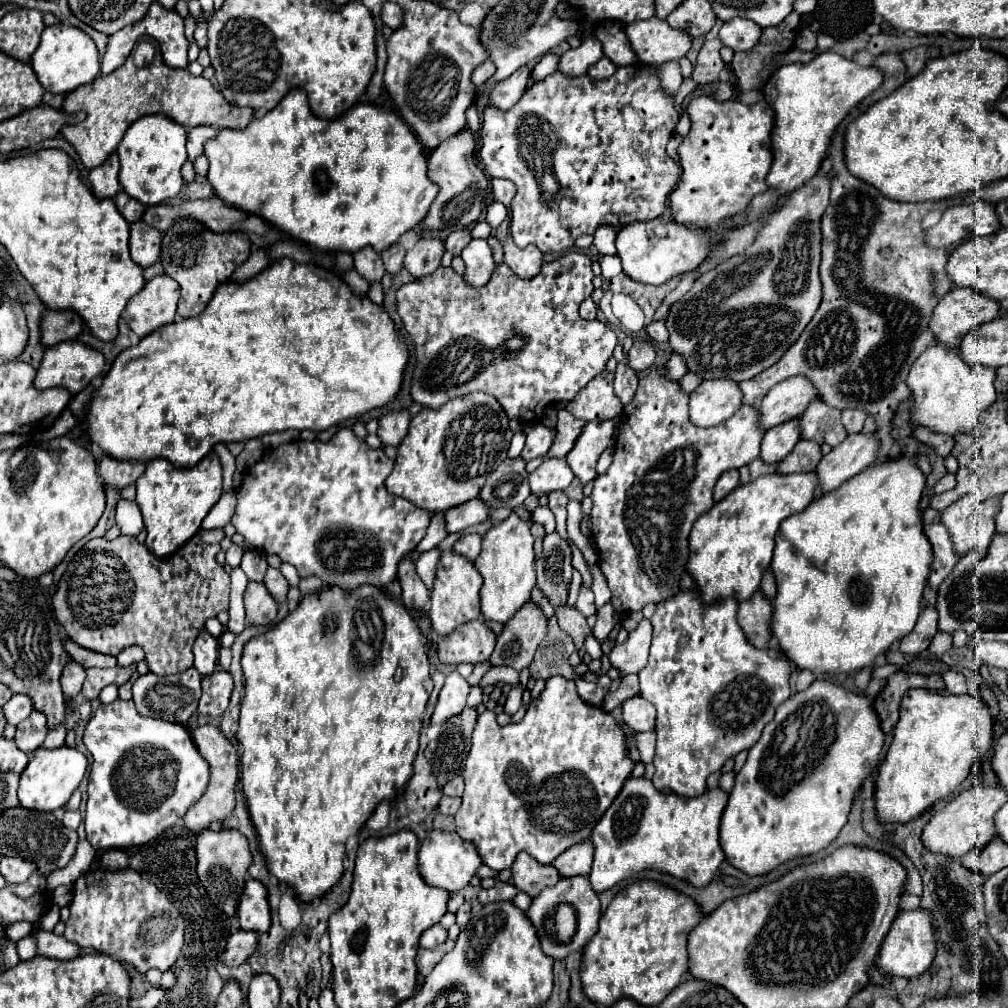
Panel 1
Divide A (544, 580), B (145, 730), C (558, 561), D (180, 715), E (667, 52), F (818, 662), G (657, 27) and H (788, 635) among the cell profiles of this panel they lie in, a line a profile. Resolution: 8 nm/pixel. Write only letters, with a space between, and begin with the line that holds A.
A C
B
D
E G
F H

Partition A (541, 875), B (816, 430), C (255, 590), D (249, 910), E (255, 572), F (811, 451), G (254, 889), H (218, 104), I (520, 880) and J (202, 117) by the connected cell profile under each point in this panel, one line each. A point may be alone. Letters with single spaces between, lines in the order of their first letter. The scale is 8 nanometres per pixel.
A I
B
C
D G
E
F
H J

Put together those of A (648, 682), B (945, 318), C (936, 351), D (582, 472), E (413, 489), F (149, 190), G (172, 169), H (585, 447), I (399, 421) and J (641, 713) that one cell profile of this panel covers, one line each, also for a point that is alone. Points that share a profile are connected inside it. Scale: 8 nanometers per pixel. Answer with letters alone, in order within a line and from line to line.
A
B
C
D H
E
F G
I
J

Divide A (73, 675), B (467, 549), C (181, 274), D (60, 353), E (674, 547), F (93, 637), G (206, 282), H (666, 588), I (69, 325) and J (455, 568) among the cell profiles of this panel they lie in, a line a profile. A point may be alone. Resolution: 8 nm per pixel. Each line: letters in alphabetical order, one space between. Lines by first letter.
A
B
C G
D
E H
F
I
J

